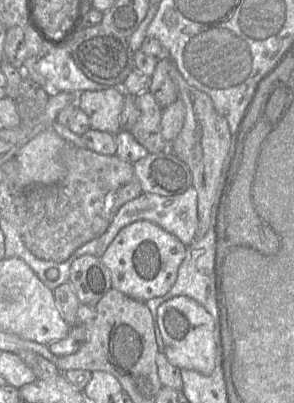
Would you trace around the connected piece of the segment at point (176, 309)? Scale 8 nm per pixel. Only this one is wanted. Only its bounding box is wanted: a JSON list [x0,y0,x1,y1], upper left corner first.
[157,296,216,375]

